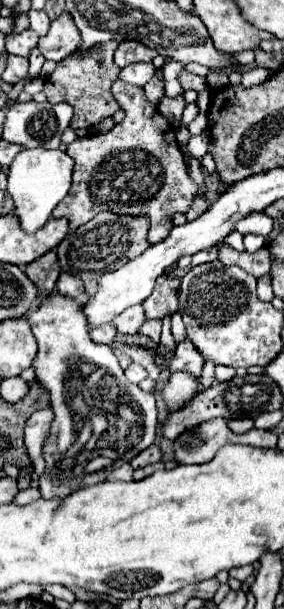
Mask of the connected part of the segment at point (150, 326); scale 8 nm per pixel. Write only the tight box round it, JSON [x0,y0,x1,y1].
[140,321,162,343]

